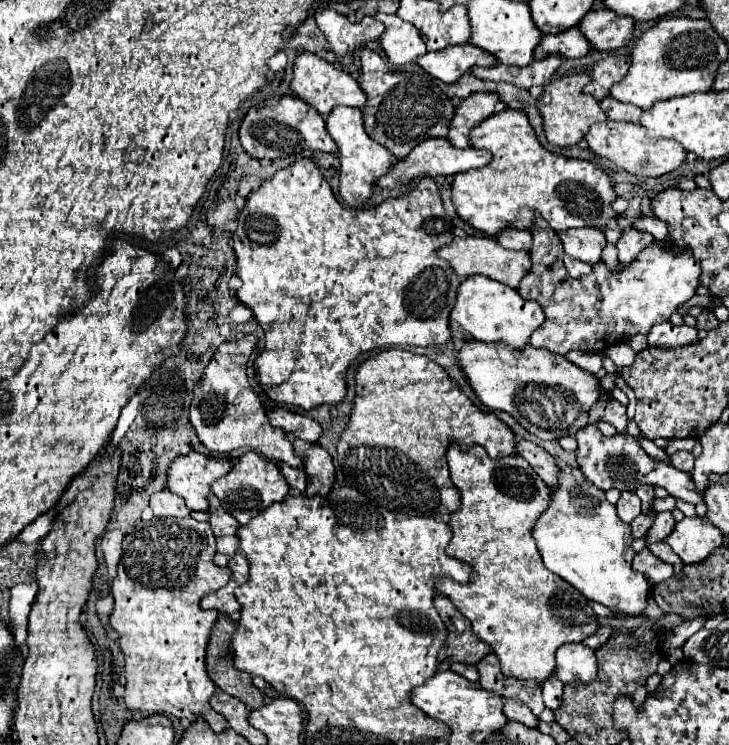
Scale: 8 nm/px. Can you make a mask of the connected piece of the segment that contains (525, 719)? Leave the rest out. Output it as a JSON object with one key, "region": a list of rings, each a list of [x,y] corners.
{"region":[[[504,701],[504,715],[512,721],[520,721],[528,727],[536,727],[538,717],[530,713],[530,709],[526,709],[526,705],[522,705],[522,701]]]}

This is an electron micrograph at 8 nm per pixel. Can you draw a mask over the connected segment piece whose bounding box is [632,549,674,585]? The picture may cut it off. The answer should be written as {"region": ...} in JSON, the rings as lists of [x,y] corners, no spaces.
{"region":[[[642,549],[640,553],[636,553],[632,565],[634,565],[634,571],[640,571],[652,585],[670,579],[672,571],[674,571],[668,563],[660,561],[658,557],[654,557],[648,549]]]}

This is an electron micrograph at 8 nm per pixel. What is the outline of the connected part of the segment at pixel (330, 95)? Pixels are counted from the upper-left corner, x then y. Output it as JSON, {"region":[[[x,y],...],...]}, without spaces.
{"region":[[[308,51],[300,53],[294,61],[290,89],[294,91],[296,97],[306,101],[310,107],[314,107],[322,117],[326,117],[332,111],[332,107],[336,107],[336,105],[350,105],[350,107],[362,109],[366,103],[366,95],[362,93],[362,89],[354,77],[350,77],[342,69],[334,69],[326,59],[320,59],[318,55],[308,53]]]}

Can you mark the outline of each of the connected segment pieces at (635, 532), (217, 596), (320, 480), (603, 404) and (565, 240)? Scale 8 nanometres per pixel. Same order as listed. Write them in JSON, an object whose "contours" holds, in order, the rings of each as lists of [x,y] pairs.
{"contours":[[[[638,515],[638,517],[630,523],[630,527],[632,527],[632,537],[634,537],[634,539],[644,537],[646,531],[650,529],[652,521],[654,521],[654,515],[650,515],[650,517],[646,517],[646,515]]],[[[230,581],[226,587],[222,587],[222,589],[210,593],[208,597],[204,597],[200,601],[200,607],[202,609],[216,609],[216,611],[226,613],[226,615],[232,617],[234,615],[232,611],[236,611],[236,609],[240,611],[240,603],[234,597],[234,589],[236,589],[236,583]]],[[[310,445],[304,453],[304,471],[308,477],[308,493],[326,497],[334,483],[332,457],[320,445]]],[[[610,394],[600,398],[598,405],[590,411],[590,423],[596,425],[598,421],[606,421],[618,429],[618,433],[626,431],[626,407],[618,403]]],[[[580,227],[580,229],[566,229],[566,233],[558,233],[566,255],[580,259],[584,263],[594,265],[606,245],[604,233],[600,229]]]]}

